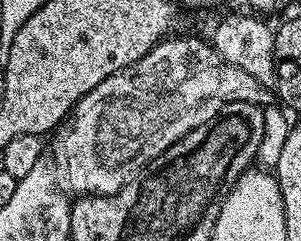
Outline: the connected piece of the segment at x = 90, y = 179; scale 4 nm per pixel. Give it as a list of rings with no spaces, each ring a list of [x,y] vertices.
[[[196,36],[172,39],[161,40],[141,60],[98,82],[98,86],[94,86],[94,90],[90,90],[88,96],[83,96],[72,109],[63,129],[62,176],[75,195],[109,196],[117,193],[146,165],[154,162],[158,154],[170,150],[170,146],[186,138],[190,130],[210,122],[210,118],[214,118],[214,114],[218,114],[218,110],[230,102],[250,102],[261,106],[273,103],[274,96],[269,85],[258,82],[258,78],[246,74],[246,70],[238,70],[238,66],[230,66],[230,62],[223,60],[207,39],[199,40]]]

